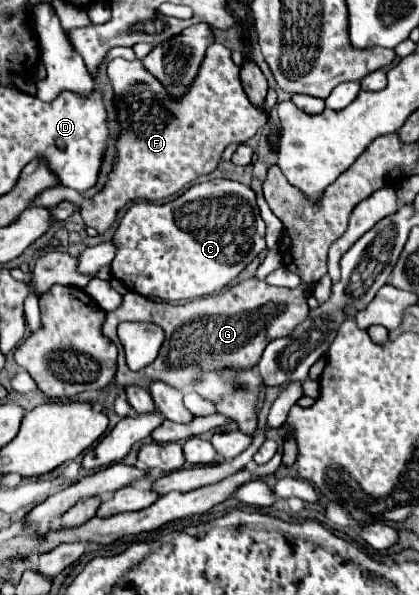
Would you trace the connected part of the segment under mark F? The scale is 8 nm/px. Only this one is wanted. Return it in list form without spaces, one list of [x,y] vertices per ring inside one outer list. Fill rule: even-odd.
[[[224,44],[208,46],[196,82],[178,102],[168,100],[164,86],[144,70],[140,60],[128,62],[114,58],[108,62],[108,76],[116,92],[114,102],[122,132],[116,142],[118,158],[106,188],[88,200],[76,190],[57,184],[34,200],[36,206],[44,208],[55,207],[62,201],[80,202],[80,214],[86,226],[96,228],[100,234],[110,228],[126,202],[136,198],[158,202],[180,192],[192,180],[210,174],[218,166],[224,148],[232,142],[250,140],[270,120],[270,110],[277,103],[277,94],[271,88],[264,110],[248,100],[240,82],[240,68],[232,62],[230,48]]]

